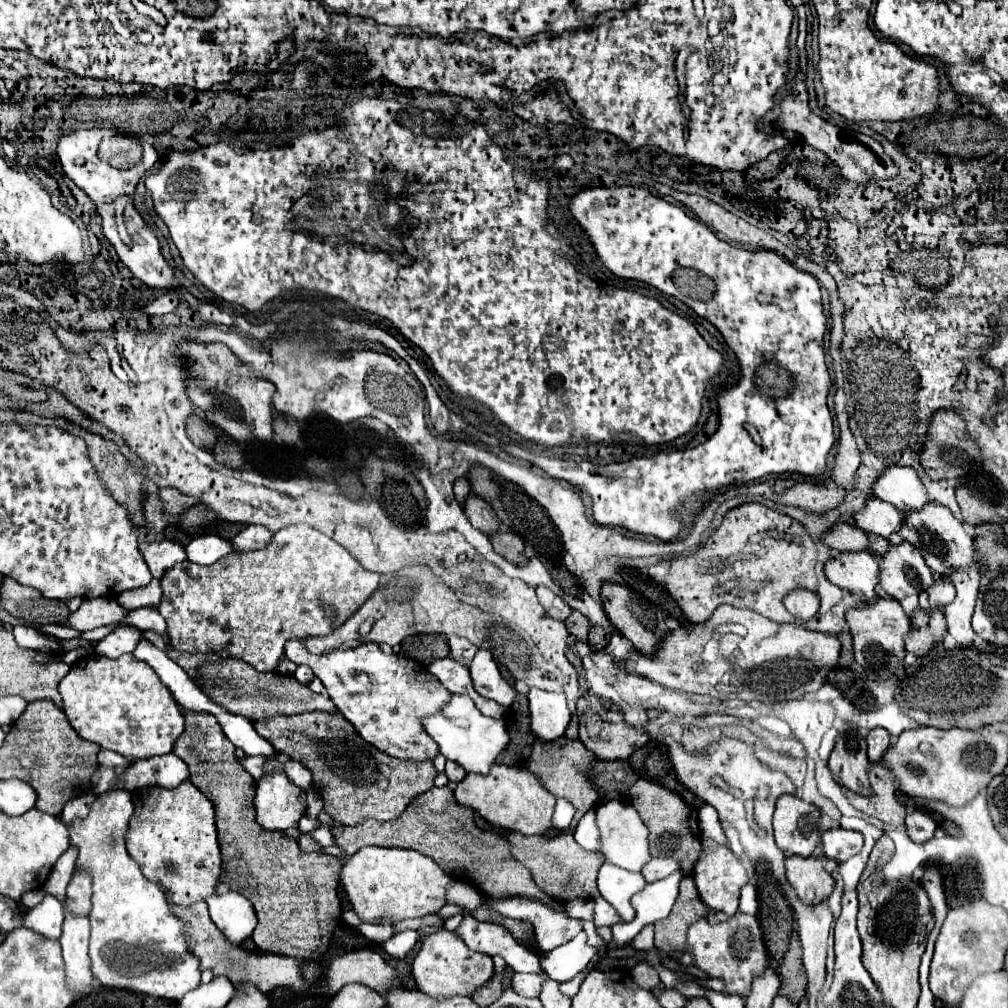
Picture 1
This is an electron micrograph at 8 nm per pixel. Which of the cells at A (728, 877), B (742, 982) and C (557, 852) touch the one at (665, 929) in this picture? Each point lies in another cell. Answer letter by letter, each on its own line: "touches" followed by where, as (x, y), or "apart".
A: touches (700, 895)
B: touches (688, 930)
C: apart

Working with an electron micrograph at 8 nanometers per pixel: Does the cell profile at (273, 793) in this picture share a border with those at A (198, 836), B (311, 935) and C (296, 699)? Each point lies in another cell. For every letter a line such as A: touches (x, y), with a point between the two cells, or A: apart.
A: apart
B: touches (255, 813)
C: apart

